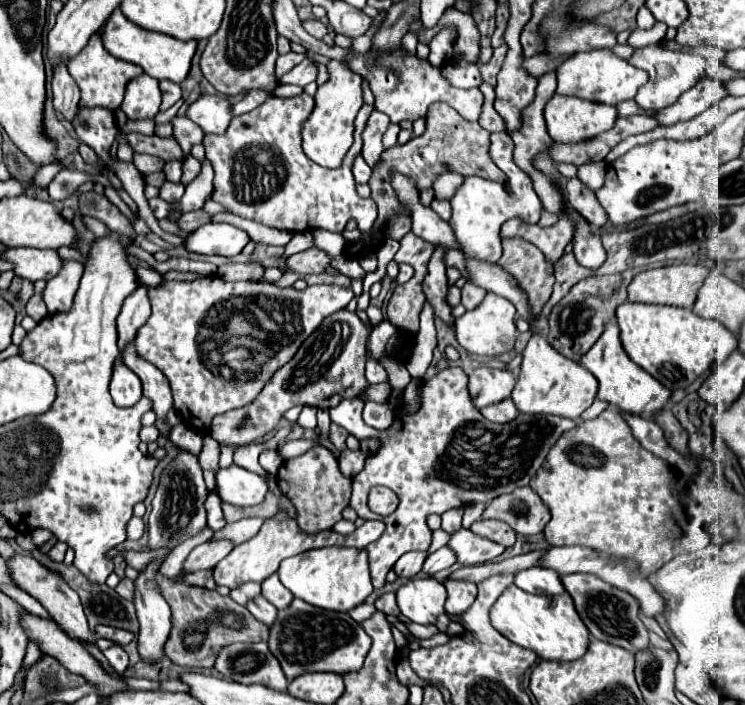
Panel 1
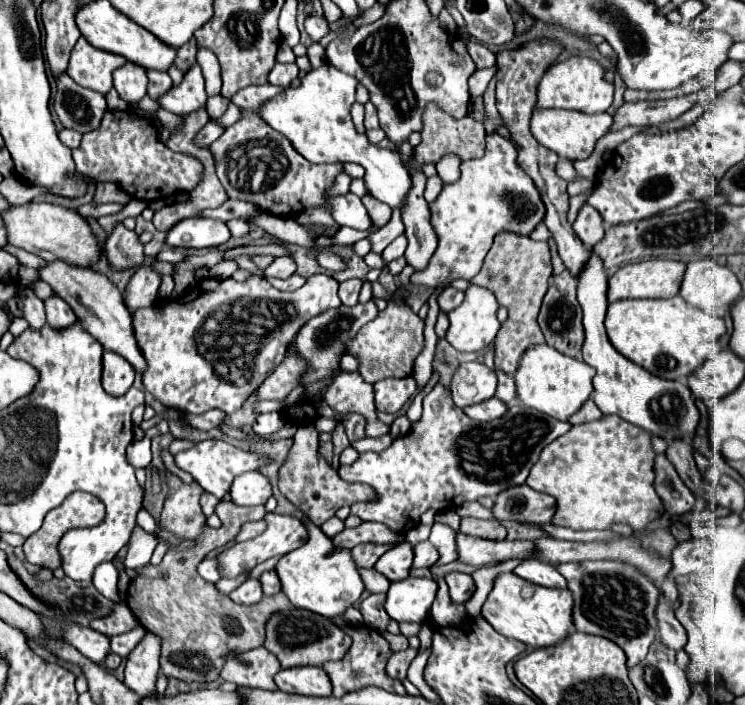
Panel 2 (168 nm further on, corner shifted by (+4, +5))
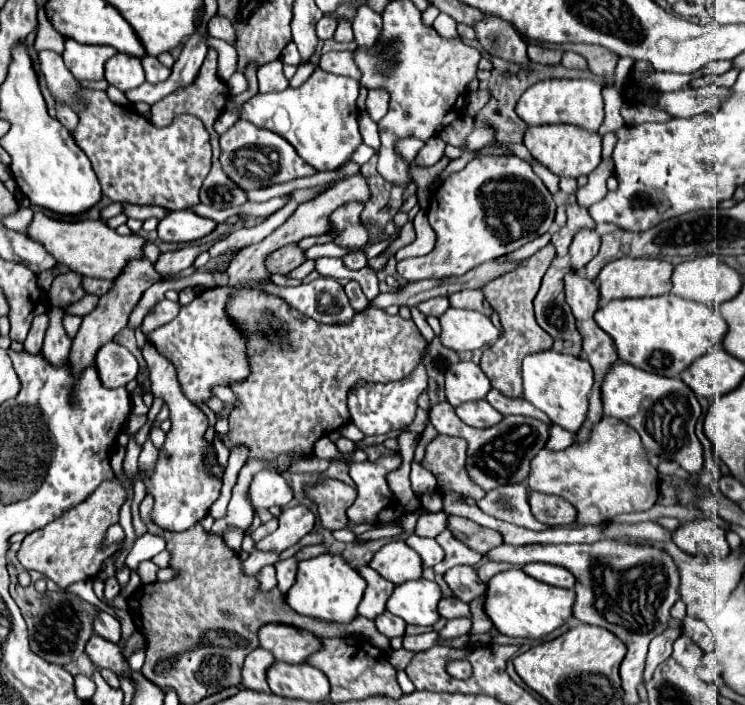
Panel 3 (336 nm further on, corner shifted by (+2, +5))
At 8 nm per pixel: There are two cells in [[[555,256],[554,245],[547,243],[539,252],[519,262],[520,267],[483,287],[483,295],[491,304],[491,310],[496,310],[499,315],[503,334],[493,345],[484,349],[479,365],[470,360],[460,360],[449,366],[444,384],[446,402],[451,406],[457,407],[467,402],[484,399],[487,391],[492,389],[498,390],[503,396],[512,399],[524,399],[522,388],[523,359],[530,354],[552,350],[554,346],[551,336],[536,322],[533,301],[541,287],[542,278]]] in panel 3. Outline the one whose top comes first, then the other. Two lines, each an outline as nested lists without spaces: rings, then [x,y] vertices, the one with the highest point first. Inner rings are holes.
[[[547,243],[539,252],[519,262],[520,267],[487,283],[486,287],[482,289],[487,302],[491,304],[491,310],[496,310],[499,315],[503,334],[493,345],[484,349],[478,366],[481,367],[489,382],[491,382],[491,389],[498,390],[503,396],[512,399],[524,399],[522,388],[523,359],[530,354],[552,350],[554,346],[551,336],[536,322],[533,301],[541,287],[542,278],[555,256],[554,245]]]
[[[457,361],[449,366],[445,374],[446,402],[453,407],[485,398],[491,389],[491,382],[478,364],[468,361]]]

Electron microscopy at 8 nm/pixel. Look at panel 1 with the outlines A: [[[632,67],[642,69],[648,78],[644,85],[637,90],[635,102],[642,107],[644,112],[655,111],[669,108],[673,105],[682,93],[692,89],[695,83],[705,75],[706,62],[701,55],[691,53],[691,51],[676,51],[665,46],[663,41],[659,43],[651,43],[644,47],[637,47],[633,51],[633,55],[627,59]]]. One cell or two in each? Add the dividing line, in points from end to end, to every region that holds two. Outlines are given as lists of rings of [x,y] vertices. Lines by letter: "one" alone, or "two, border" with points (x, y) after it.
A: one

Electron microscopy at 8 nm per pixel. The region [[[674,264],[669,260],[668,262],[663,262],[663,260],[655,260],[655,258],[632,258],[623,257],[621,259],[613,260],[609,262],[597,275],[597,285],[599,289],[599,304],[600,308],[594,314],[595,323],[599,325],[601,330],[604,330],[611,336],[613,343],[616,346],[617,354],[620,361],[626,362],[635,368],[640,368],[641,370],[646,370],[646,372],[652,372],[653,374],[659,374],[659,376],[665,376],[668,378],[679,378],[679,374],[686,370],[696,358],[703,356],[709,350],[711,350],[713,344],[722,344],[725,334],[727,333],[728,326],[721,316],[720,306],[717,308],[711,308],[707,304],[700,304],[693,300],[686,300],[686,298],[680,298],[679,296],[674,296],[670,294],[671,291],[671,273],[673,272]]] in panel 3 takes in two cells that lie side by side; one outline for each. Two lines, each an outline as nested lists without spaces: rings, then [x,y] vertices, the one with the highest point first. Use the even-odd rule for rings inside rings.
[[[623,257],[621,259],[609,262],[597,275],[597,285],[599,289],[599,304],[605,305],[613,300],[625,298],[641,298],[641,297],[654,297],[668,294],[671,291],[671,273],[673,272],[674,264],[669,260],[655,260],[655,258],[632,258]]]
[[[662,294],[654,297],[625,298],[613,300],[600,308],[594,314],[595,323],[611,336],[616,346],[620,361],[635,368],[659,374],[668,378],[679,378],[679,374],[686,370],[696,358],[711,350],[713,344],[722,344],[728,326],[721,316],[720,306],[711,308],[707,304],[700,304],[693,300],[686,300],[674,294]]]

